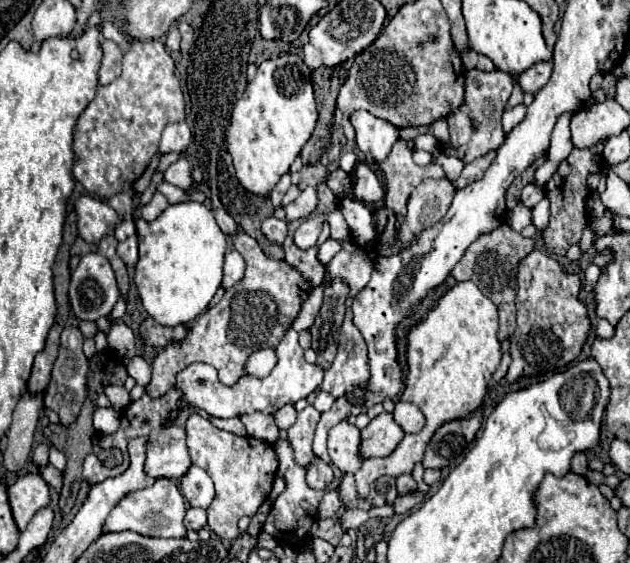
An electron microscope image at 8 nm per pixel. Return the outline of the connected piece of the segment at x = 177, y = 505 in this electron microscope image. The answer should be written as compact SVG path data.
M159 478L151 488L135 490L125 494L117 506L111 510L103 524L103 532L137 532L143 536L153 536L153 538L183 538L187 528L183 524L185 518L185 500L179 494L177 486L173 480Z

